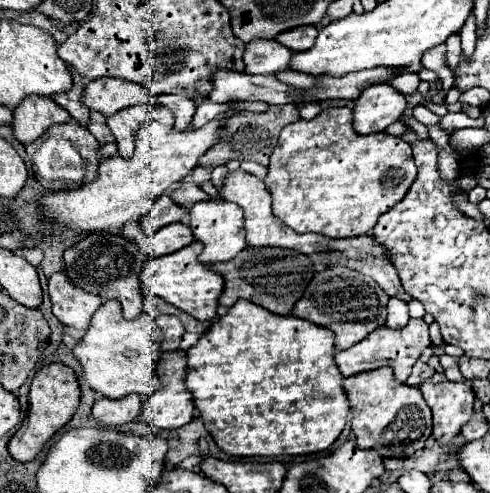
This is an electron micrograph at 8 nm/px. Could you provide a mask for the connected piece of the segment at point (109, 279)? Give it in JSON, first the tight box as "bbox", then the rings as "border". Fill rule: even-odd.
{"bbox":[64,232,148,318],"border":[[[92,232],[64,252],[66,276],[70,282],[104,300],[118,300],[122,304],[124,318],[136,318],[144,312],[144,296],[138,276],[146,262],[148,256],[142,254],[136,242],[110,232]]]}

